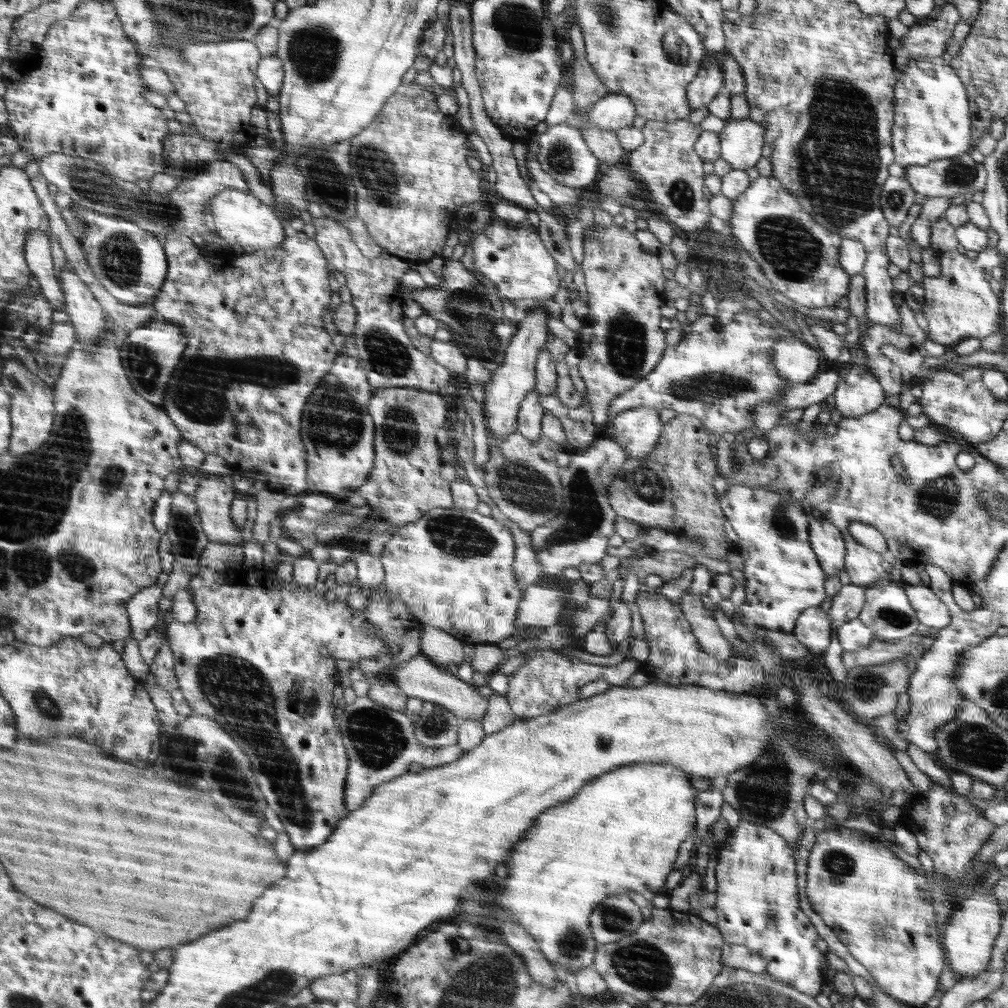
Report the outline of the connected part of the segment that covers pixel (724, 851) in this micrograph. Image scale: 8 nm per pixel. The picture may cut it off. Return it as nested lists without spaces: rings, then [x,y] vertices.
[[[740,820],[734,832],[732,832],[732,836],[721,844],[717,854],[715,876],[718,890],[715,891],[716,903],[713,909],[718,915],[718,920],[715,925],[718,927],[718,930],[721,931],[726,944],[744,945],[747,949],[757,952],[762,958],[765,958],[767,960],[766,973],[782,982],[789,983],[790,986],[796,987],[799,991],[807,995],[816,997],[817,994],[821,993],[823,982],[828,981],[828,979],[824,977],[824,974],[822,974],[821,968],[822,964],[826,962],[826,953],[829,951],[829,946],[825,940],[819,937],[818,932],[816,932],[816,927],[811,923],[809,916],[802,914],[802,910],[800,910],[798,896],[796,896],[796,894],[798,894],[798,886],[796,886],[796,880],[798,880],[798,878],[796,878],[796,860],[792,858],[792,850],[790,850],[790,847],[788,842],[772,828],[764,827],[750,821]]]

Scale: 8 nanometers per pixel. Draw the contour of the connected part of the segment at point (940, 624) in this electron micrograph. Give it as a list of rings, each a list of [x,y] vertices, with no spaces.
[[[904,584],[906,595],[916,612],[917,620],[927,628],[938,630],[950,625],[950,612],[946,604],[934,594],[929,585]]]

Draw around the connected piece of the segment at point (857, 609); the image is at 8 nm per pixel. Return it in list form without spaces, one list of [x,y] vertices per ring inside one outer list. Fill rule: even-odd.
[[[851,583],[842,586],[840,592],[831,598],[830,622],[840,628],[844,622],[858,618],[864,608],[865,590],[865,587]]]

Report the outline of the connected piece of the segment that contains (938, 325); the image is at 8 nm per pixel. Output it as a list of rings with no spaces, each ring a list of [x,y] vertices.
[[[987,247],[974,259],[954,250],[940,253],[941,274],[926,277],[922,282],[925,289],[925,302],[922,312],[928,321],[928,338],[934,342],[954,346],[968,337],[986,338],[1004,326],[1001,311],[1001,297],[990,288],[990,271],[1002,266],[1004,256],[994,247]]]

